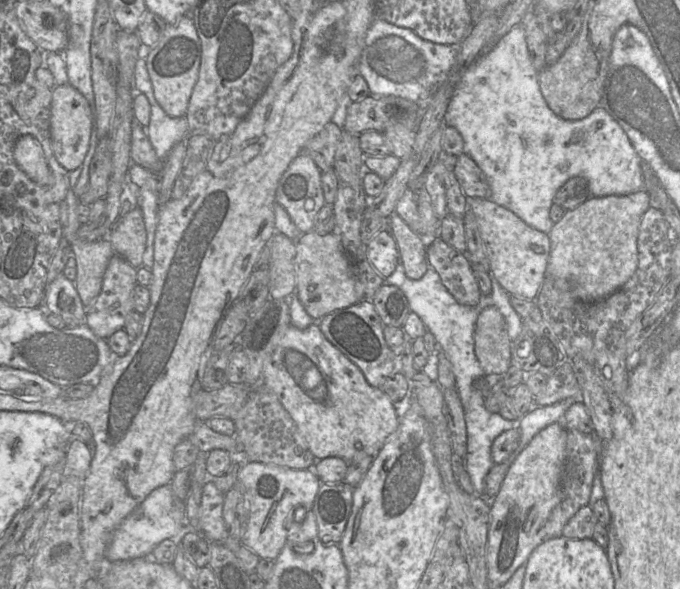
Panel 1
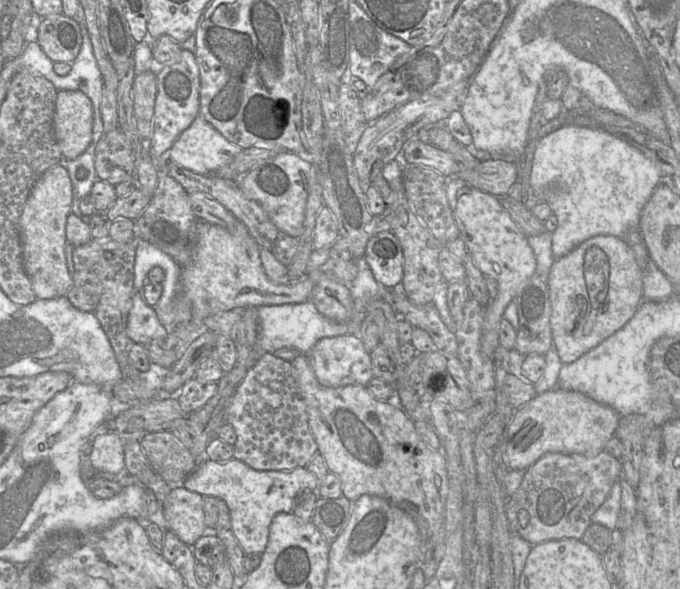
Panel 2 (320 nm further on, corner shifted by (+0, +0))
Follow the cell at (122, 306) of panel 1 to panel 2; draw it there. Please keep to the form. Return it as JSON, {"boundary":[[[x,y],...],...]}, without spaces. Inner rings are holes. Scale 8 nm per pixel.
{"boundary":[[[139,291],[132,296],[126,332],[132,342],[141,345],[166,342],[170,337],[170,330],[159,321],[154,309],[145,302]]]}

